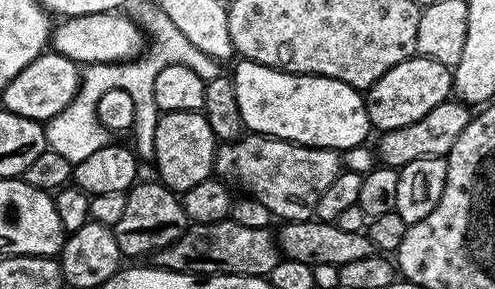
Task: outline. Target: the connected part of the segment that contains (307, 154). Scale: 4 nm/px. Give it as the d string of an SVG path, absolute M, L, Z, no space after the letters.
M245 135L236 141L223 142L216 150L214 170L215 176L225 185L241 194L258 199L258 203L263 203L266 211L270 211L273 218L281 222L313 220L318 199L322 199L322 194L329 189L330 183L334 183L334 179L338 179L340 172L342 172L342 157L337 150L296 145L292 141L259 135Z

